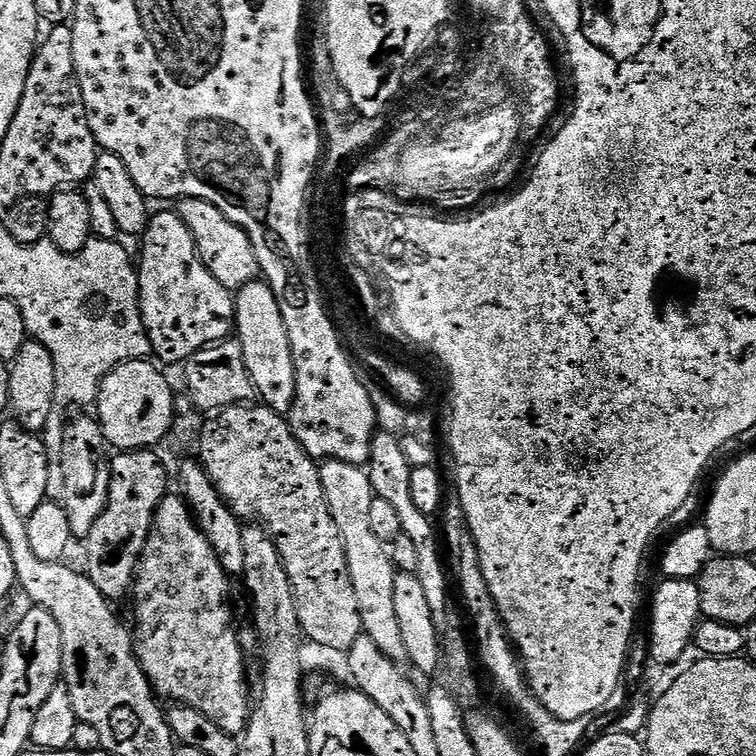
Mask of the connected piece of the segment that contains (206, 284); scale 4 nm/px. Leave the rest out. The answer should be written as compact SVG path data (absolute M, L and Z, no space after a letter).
M172 210L172 212L160 212L151 217L148 222L148 228L142 237L144 243L144 253L141 254L140 260L138 256L138 271L140 274L140 313L144 319L144 325L148 331L148 337L152 343L152 350L157 361L165 360L168 364L180 364L192 359L197 352L208 347L210 344L219 344L222 340L227 340L233 335L234 321L236 319L236 305L234 303L234 296L229 289L222 286L222 282L218 282L218 278L214 278L214 274L210 274L210 270L206 270L206 266L200 261L200 255L196 252L196 243L190 234L190 230L186 230L186 222L182 222L179 211Z

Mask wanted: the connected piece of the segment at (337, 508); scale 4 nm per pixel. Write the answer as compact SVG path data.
M325 459L319 465L324 497L330 506L330 514L340 527L342 542L348 559L350 578L358 598L358 610L364 623L363 635L368 636L382 654L391 660L408 660L406 642L402 642L402 626L396 609L396 573L398 571L389 549L370 530L370 506L374 499L372 483L363 467L344 461Z

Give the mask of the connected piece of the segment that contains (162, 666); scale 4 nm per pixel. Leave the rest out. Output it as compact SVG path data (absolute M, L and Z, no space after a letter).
M165 495L158 506L144 553L136 565L134 583L130 589L132 616L136 619L132 650L152 691L161 701L173 700L173 705L193 708L228 735L239 737L250 723L250 711L248 684L244 681L244 652L232 629L232 612L227 608L230 577L221 567L204 533L196 527L185 501L179 495L172 495Z

